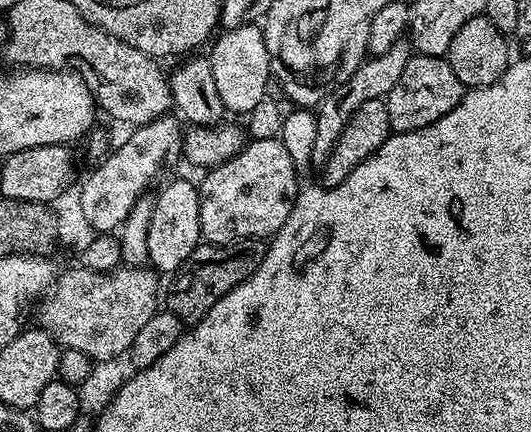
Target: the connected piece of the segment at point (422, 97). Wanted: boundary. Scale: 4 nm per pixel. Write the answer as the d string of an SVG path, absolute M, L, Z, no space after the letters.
M416 53L405 64L405 72L401 72L401 80L393 87L385 99L389 108L389 124L392 131L402 132L425 128L441 116L445 116L463 99L465 87L457 80L457 72L447 63L446 57L434 58L428 54Z

